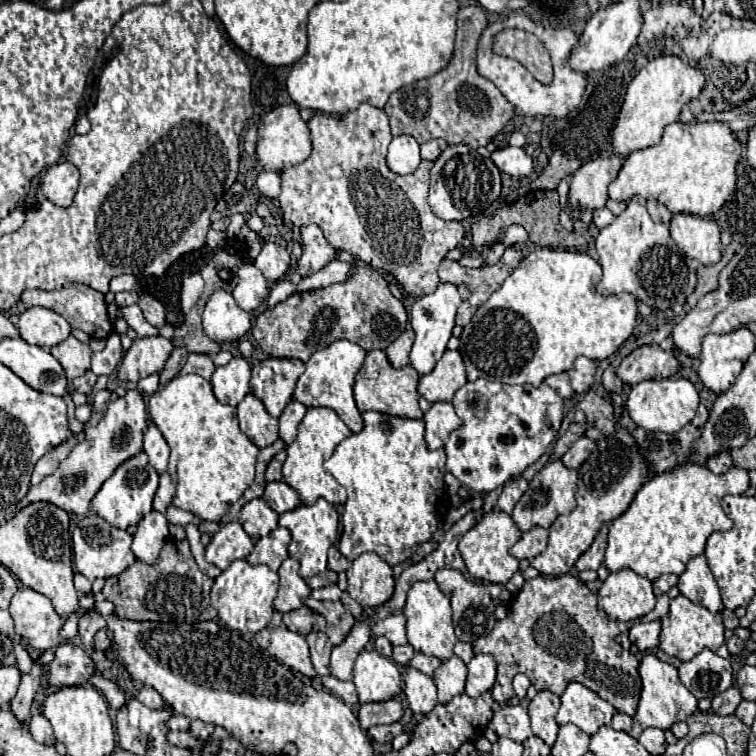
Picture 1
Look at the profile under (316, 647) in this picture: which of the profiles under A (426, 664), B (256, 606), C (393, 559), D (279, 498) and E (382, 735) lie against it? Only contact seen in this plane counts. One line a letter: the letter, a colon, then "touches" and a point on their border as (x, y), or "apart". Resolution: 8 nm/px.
A: apart
B: apart
C: apart
D: apart
E: apart

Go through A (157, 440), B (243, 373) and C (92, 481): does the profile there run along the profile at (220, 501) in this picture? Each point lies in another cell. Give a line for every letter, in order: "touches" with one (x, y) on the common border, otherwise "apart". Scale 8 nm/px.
A: touches (165, 442)
B: touches (219, 400)
C: touches (146, 410)

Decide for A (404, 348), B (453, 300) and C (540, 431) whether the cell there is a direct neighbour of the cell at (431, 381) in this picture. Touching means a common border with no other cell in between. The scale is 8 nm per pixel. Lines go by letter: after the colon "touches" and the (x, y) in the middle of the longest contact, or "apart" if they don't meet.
A: apart
B: touches (435, 364)
C: touches (457, 390)

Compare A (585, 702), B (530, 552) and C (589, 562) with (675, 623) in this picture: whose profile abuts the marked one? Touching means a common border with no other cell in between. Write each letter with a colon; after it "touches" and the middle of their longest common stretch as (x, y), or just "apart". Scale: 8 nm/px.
A: apart
B: apart
C: apart

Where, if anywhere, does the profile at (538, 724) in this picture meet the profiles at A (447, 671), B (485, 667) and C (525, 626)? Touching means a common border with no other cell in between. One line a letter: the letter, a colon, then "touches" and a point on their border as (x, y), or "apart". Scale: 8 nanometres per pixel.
A: apart
B: apart
C: touches (550, 691)

